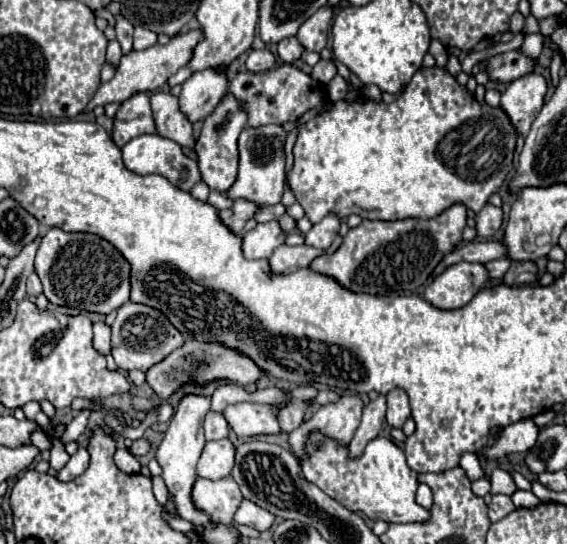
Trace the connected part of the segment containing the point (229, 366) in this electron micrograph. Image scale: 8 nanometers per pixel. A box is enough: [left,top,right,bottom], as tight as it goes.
[147,340,263,398]

